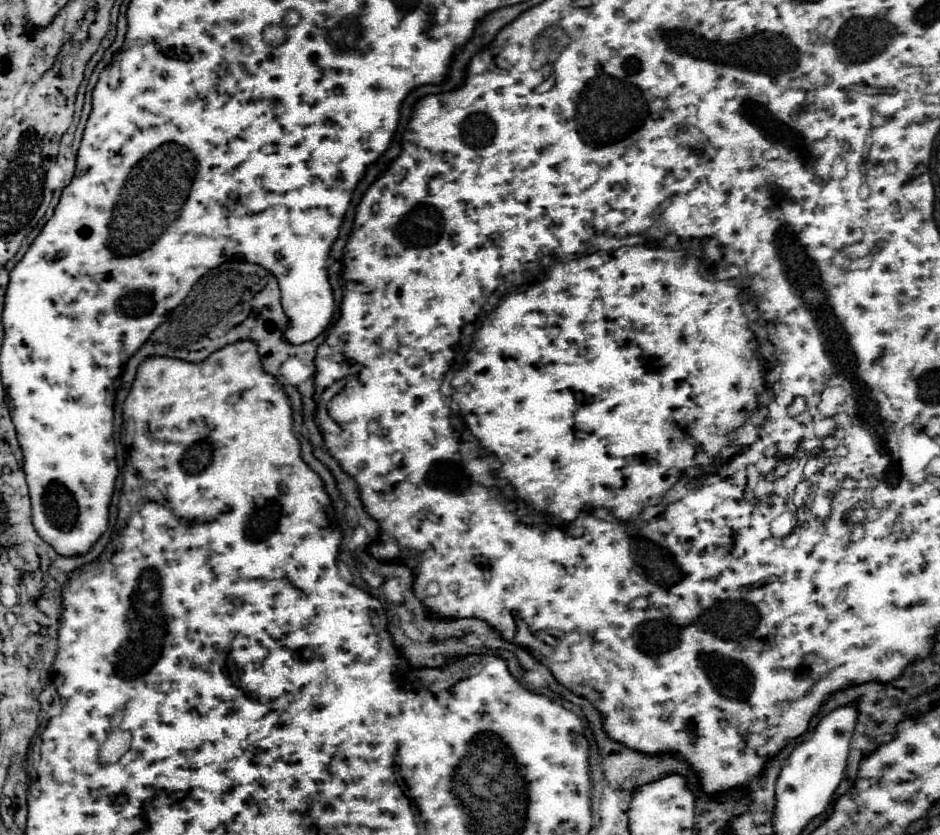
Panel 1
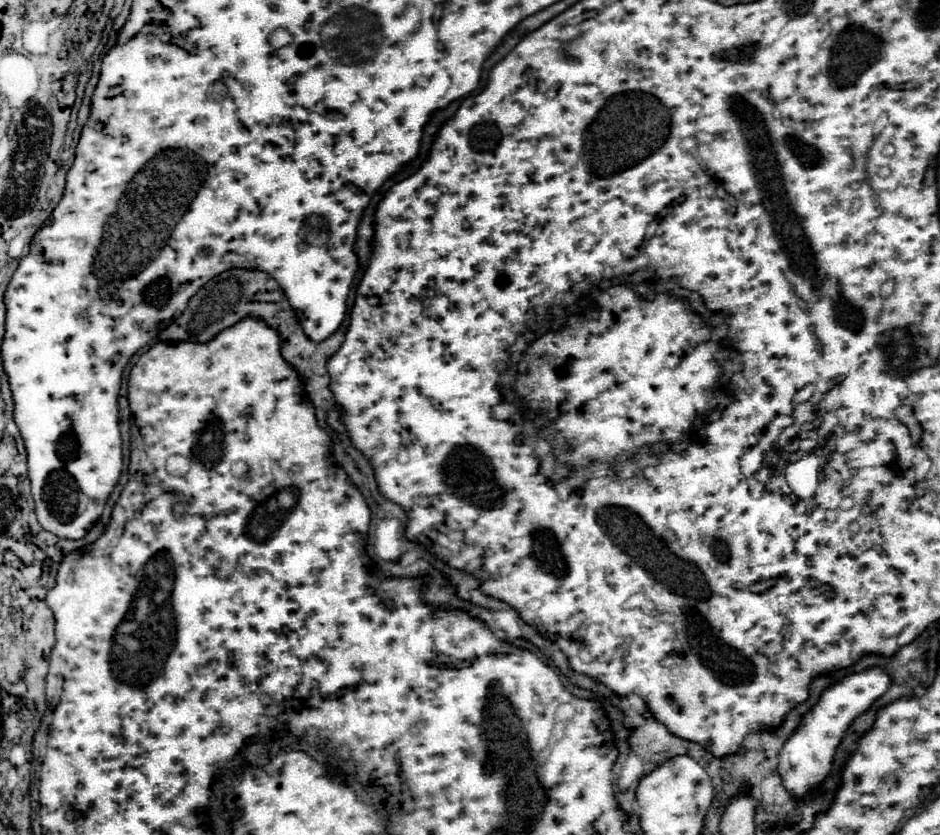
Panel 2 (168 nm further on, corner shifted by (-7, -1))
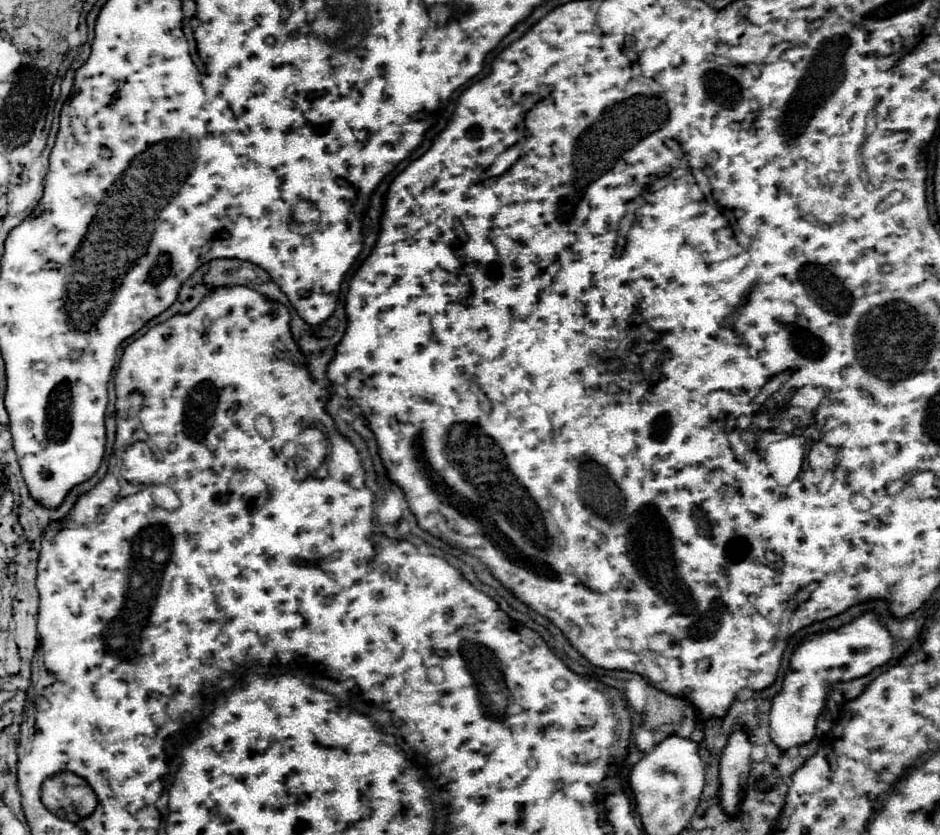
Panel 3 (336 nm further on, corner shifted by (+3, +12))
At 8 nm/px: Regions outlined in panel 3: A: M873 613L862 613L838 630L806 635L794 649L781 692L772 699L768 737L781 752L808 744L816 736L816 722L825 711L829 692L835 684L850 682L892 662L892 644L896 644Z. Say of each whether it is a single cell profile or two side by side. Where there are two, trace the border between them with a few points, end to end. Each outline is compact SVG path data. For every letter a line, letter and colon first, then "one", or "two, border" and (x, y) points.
A: one

